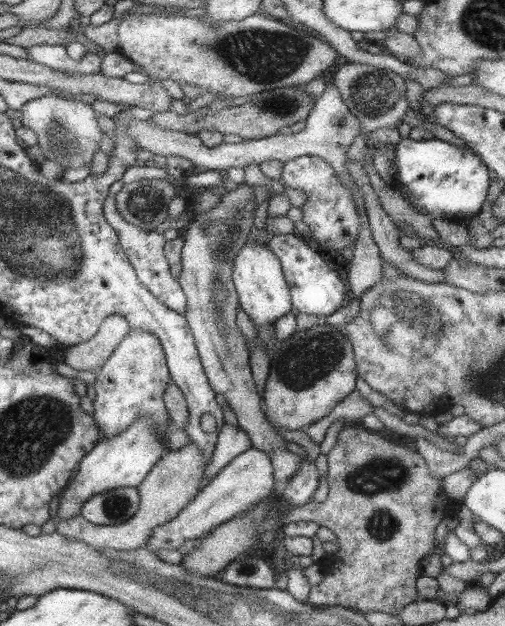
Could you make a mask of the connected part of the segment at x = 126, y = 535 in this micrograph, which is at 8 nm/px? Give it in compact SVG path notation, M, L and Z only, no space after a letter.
M191 442L185 444L180 450L165 452L136 487L140 499L137 511L123 523L118 523L116 526L93 525L78 513L69 519L56 520L54 532L66 539L82 541L97 551L104 547L117 551L129 551L143 547L153 527L169 521L197 495L198 485L201 483L201 478L204 477L206 467L202 455L204 453Z

